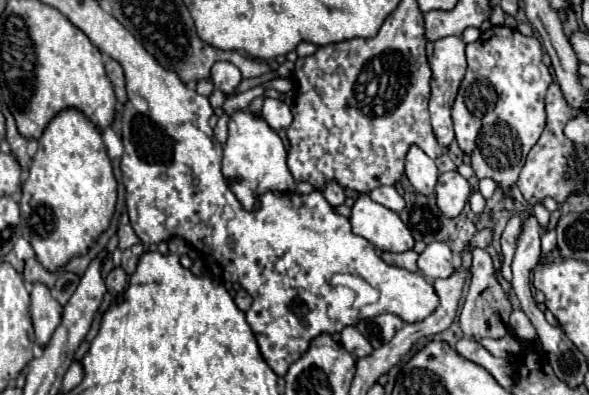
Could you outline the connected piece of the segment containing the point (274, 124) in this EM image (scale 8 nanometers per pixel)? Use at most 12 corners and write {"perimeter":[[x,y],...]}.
{"perimeter":[[264,98],[262,116],[272,130],[292,124],[290,108],[276,98]]}

